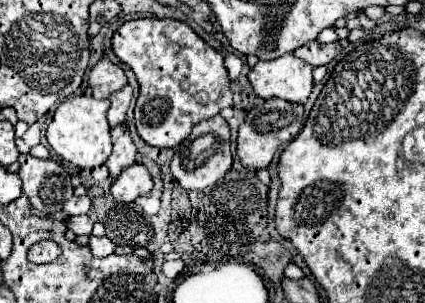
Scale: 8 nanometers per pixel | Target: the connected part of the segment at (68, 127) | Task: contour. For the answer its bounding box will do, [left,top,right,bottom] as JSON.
[46,96,112,168]

